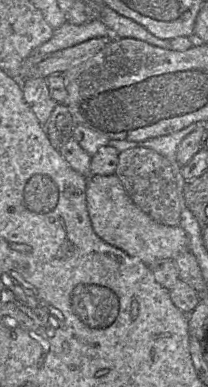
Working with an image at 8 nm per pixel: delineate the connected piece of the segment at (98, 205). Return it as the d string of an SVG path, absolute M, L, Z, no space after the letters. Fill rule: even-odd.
M115 173L89 176L86 201L95 233L105 242L146 265L160 259L175 260L189 250L189 237L185 230L180 225L167 226L154 221L132 201Z

